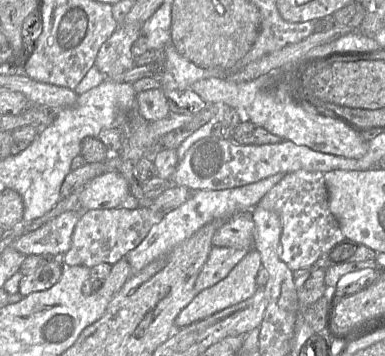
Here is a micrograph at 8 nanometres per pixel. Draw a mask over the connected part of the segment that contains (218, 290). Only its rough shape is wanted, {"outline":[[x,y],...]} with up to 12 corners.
{"outline":[[252,247],[224,279],[197,293],[176,329],[252,297],[262,262]]}

